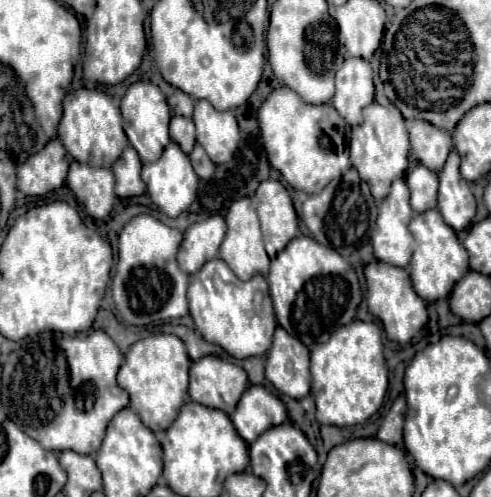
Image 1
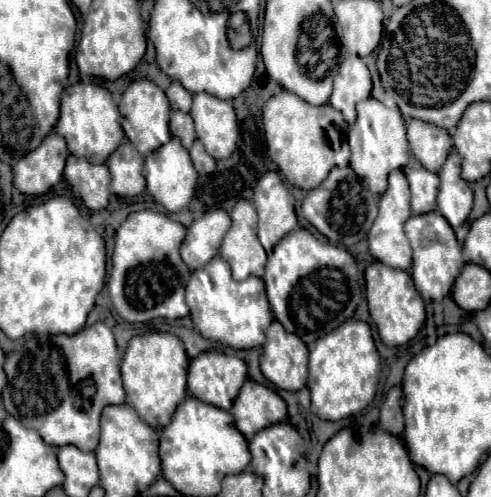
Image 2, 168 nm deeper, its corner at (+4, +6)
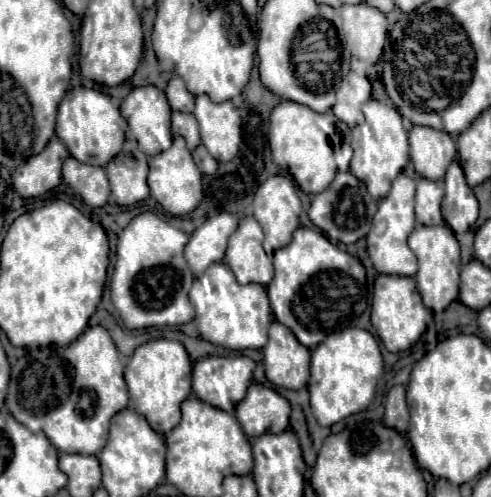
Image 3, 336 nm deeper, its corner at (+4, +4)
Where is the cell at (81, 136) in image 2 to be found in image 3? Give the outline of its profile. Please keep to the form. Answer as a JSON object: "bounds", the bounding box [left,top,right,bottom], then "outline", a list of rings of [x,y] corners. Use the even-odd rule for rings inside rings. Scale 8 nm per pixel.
{"bounds":[56,87,124,167],"outline":[[[74,87],[66,91],[56,119],[56,135],[66,143],[70,156],[82,163],[104,167],[124,145],[124,131],[120,127],[122,117],[114,99],[102,91]]]}

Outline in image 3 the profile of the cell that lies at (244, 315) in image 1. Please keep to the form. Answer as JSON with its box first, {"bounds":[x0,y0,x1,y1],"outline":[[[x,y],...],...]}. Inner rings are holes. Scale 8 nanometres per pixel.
{"bounds":[190,263,274,351],"outline":[[[212,263],[206,273],[202,273],[200,277],[194,275],[190,287],[190,303],[194,307],[194,321],[202,339],[234,351],[262,349],[266,345],[268,327],[274,321],[266,287],[258,283],[240,285],[234,279],[230,267],[226,267],[224,263]]]}

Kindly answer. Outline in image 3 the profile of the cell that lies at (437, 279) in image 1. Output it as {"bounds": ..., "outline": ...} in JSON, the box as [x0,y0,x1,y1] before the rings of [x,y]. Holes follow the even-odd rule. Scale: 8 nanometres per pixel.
{"bounds":[408,225,460,311],"outline":[[[416,225],[408,237],[408,245],[414,251],[418,265],[420,265],[420,269],[416,273],[416,285],[424,299],[424,305],[432,311],[444,311],[452,301],[456,301],[458,283],[460,283],[460,245],[458,245],[454,233],[446,225],[434,225],[434,227],[432,225]]]}

